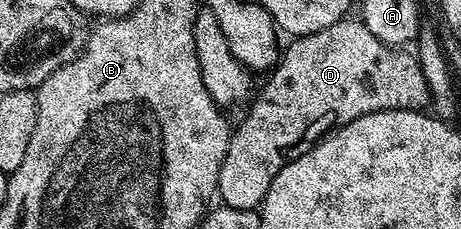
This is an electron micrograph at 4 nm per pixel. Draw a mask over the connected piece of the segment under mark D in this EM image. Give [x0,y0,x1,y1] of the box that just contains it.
[217,17,430,209]

